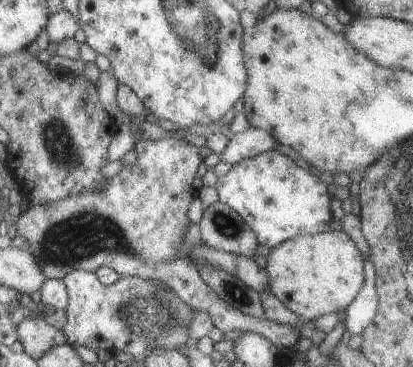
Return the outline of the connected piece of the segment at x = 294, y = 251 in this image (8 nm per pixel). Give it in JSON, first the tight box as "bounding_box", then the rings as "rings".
{"bounding_box":[266,231,363,320],"rings":[[[344,231],[296,235],[275,246],[266,257],[269,291],[280,306],[304,320],[344,311],[363,286],[363,258]]]}

